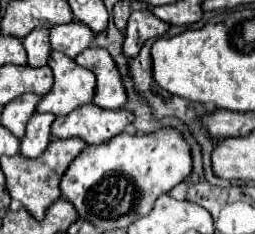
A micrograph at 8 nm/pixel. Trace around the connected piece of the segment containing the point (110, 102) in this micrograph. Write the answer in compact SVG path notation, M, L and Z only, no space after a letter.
M85 49L75 57L75 63L91 69L97 77L93 105L101 109L119 109L125 103L125 89L119 77L119 71L105 49Z

